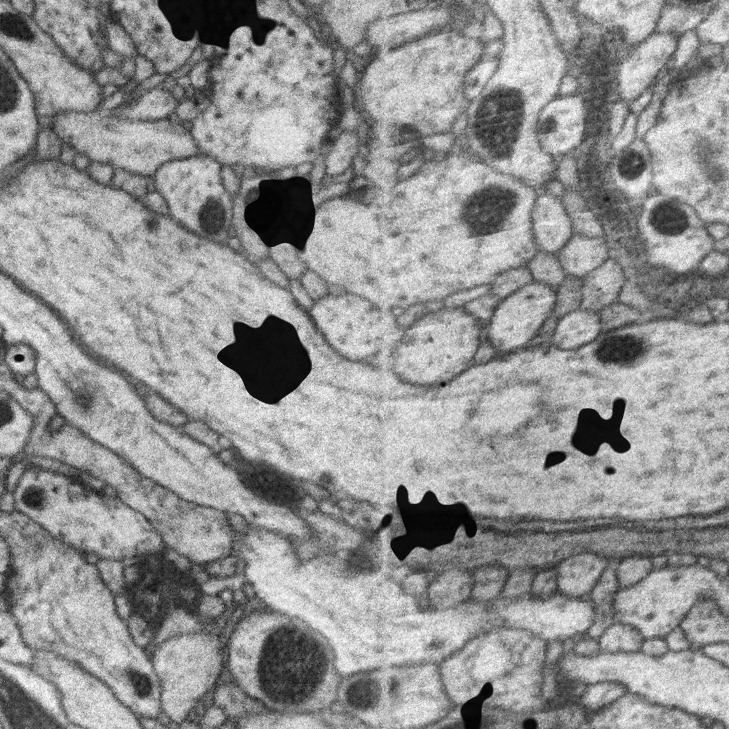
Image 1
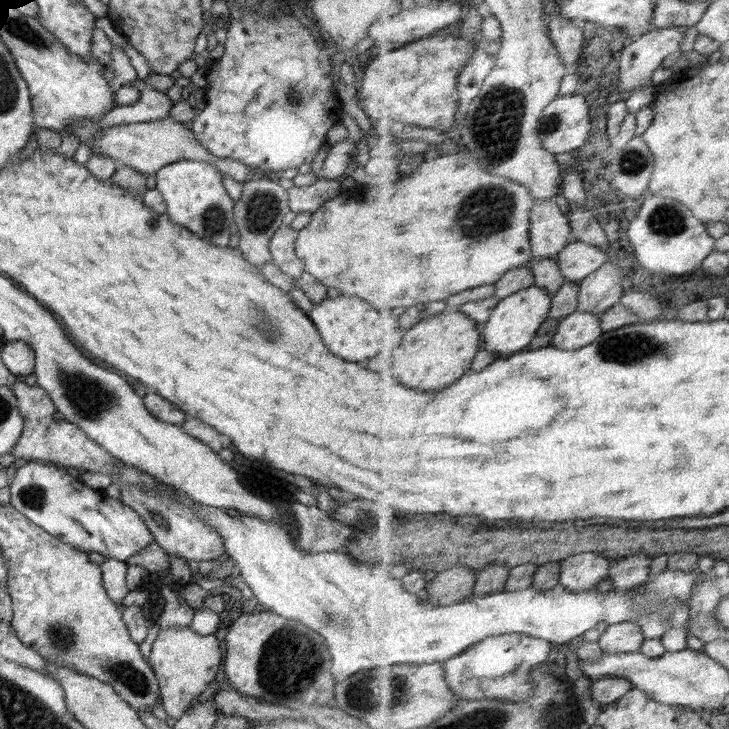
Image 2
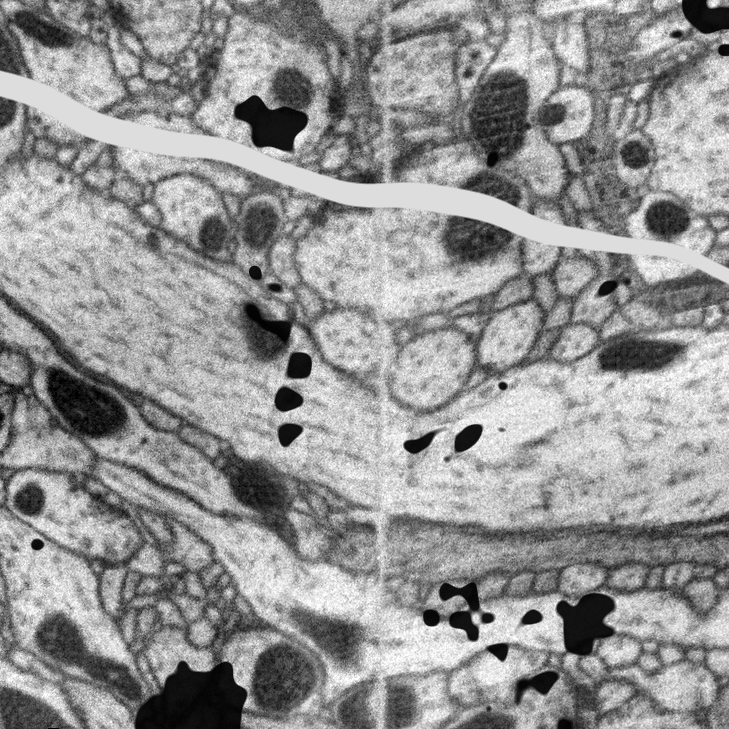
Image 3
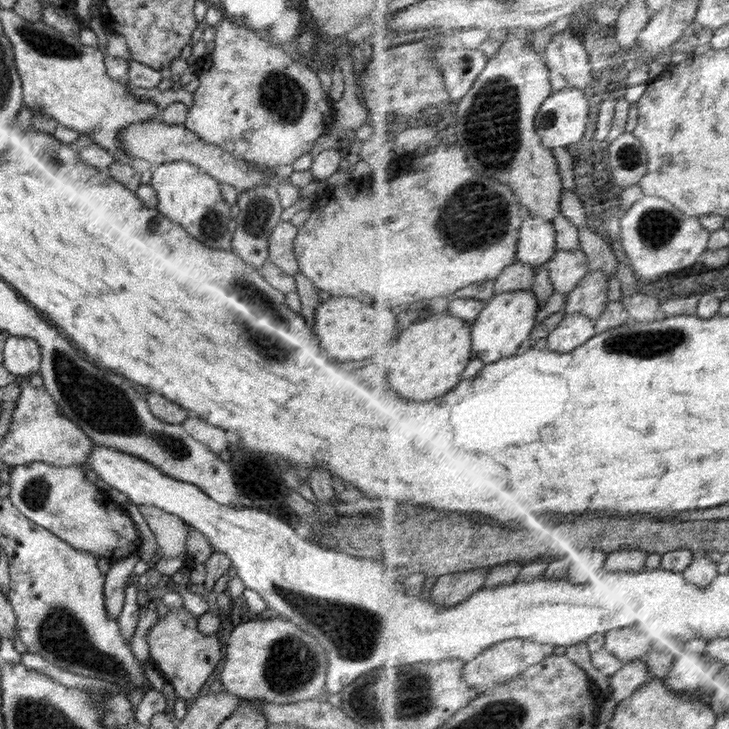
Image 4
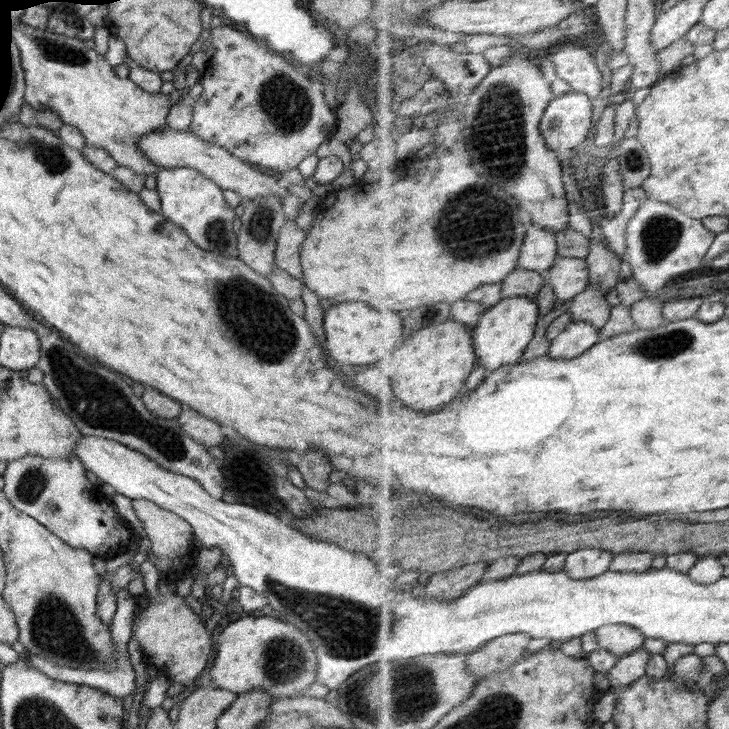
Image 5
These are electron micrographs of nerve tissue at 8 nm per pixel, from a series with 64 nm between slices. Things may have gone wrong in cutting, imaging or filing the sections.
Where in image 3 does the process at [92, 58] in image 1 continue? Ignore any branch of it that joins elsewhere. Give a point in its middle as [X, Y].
[66, 0]

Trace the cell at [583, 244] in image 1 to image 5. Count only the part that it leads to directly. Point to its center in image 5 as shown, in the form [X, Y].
[571, 278]

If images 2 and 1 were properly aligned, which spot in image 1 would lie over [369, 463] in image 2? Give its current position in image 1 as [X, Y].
[369, 463]

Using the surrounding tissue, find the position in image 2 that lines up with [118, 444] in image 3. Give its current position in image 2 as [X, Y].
[120, 435]

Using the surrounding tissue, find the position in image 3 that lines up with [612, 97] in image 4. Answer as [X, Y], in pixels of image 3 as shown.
[619, 93]

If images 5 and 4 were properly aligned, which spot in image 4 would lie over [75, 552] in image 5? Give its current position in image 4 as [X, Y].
[80, 556]

